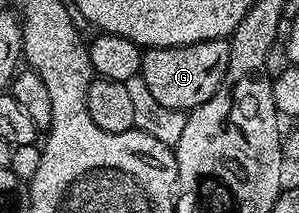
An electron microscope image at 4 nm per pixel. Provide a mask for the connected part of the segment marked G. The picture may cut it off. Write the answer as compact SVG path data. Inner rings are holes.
M208 39L200 43L188 43L180 47L156 47L146 49L142 55L141 77L148 83L148 91L164 107L189 111L208 103L216 95L216 87L224 83L228 71L230 42L226 39Z

